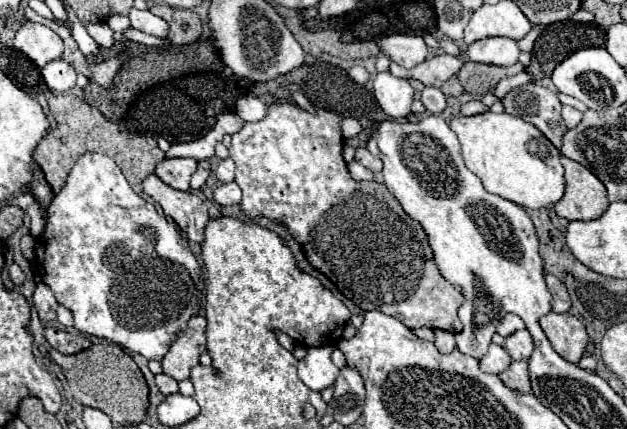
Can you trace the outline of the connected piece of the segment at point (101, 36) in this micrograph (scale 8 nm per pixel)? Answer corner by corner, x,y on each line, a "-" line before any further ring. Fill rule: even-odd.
85,22
85,28
89,30
89,36
103,48
111,48
113,46
113,30
105,24
105,22
97,22
97,24
91,24
91,22

